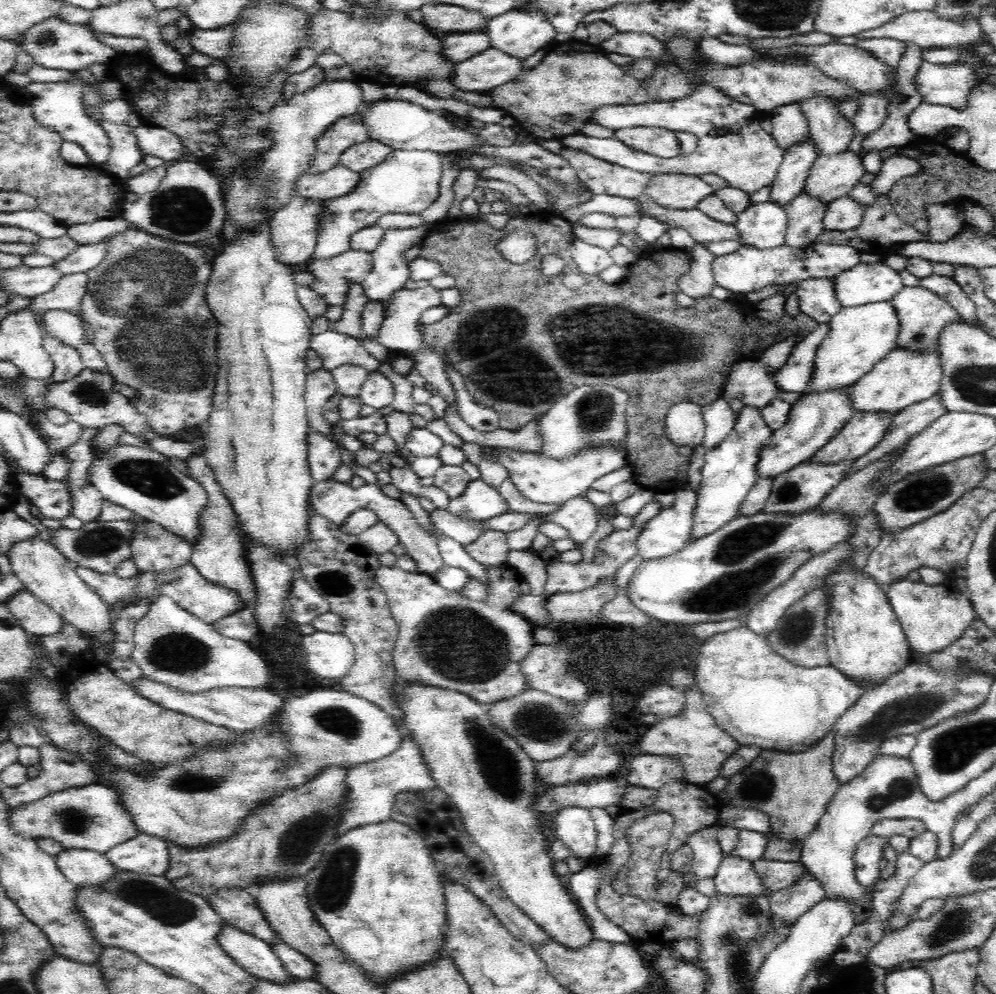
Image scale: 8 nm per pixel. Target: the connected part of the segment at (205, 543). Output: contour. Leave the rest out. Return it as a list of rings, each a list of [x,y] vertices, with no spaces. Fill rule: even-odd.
[[[204,457],[192,458],[186,461],[186,464],[189,466],[190,476],[206,488],[211,504],[210,510],[204,516],[204,529],[206,529],[204,539],[193,549],[191,565],[204,580],[233,592],[244,606],[255,606],[259,596],[258,587],[244,543],[240,541],[242,532],[237,526],[237,518],[233,515],[225,496],[222,495],[220,485],[216,483]]]

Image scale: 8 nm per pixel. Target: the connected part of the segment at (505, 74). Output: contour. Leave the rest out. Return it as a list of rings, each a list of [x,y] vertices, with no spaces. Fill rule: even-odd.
[[[490,47],[482,54],[454,64],[448,79],[462,94],[490,95],[498,87],[512,82],[520,74],[521,66],[513,58]]]

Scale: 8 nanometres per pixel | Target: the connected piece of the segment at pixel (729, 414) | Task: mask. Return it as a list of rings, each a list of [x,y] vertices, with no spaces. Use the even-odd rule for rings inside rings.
[[[723,395],[700,407],[705,422],[704,447],[711,449],[720,444],[732,432],[735,412],[728,398]]]

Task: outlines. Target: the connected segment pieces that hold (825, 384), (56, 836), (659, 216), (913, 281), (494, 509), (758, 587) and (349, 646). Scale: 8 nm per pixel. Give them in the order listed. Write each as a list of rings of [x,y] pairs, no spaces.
[[[889,302],[868,304],[858,308],[841,308],[827,324],[828,334],[818,346],[810,380],[800,391],[800,399],[848,392],[854,383],[874,370],[875,365],[896,351],[899,322]]]
[[[99,782],[61,788],[9,809],[8,829],[24,840],[56,840],[66,849],[99,853],[108,852],[113,846],[138,835],[123,806],[117,803],[114,791]]]
[[[647,192],[631,199],[636,204],[640,217],[650,217],[665,224],[668,231],[681,231],[697,244],[708,240],[736,240],[737,227],[726,227],[726,224],[716,223],[710,216],[701,212],[699,208],[691,210],[676,210],[657,204],[652,195]]]
[[[904,270],[900,274],[903,288],[920,287],[932,294],[945,300],[957,312],[962,322],[970,326],[980,326],[978,311],[976,305],[970,300],[970,297],[956,284],[955,280],[950,281],[944,277],[930,276],[926,281],[918,281],[914,276]]]
[[[482,479],[473,481],[464,496],[452,500],[448,510],[456,516],[470,515],[482,520],[498,518],[511,511],[499,488]]]
[[[815,508],[810,514],[796,518],[766,516],[762,513],[736,517],[714,532],[698,540],[691,540],[683,550],[662,558],[644,559],[628,581],[624,593],[651,621],[696,625],[736,620],[742,614],[750,614],[768,593],[784,584],[801,564],[835,545],[852,531],[847,520],[835,515],[817,514]]]
[[[318,632],[301,638],[302,654],[304,654],[304,668],[320,678],[342,678],[346,676],[354,662],[356,662],[356,649],[350,639],[342,633]]]

